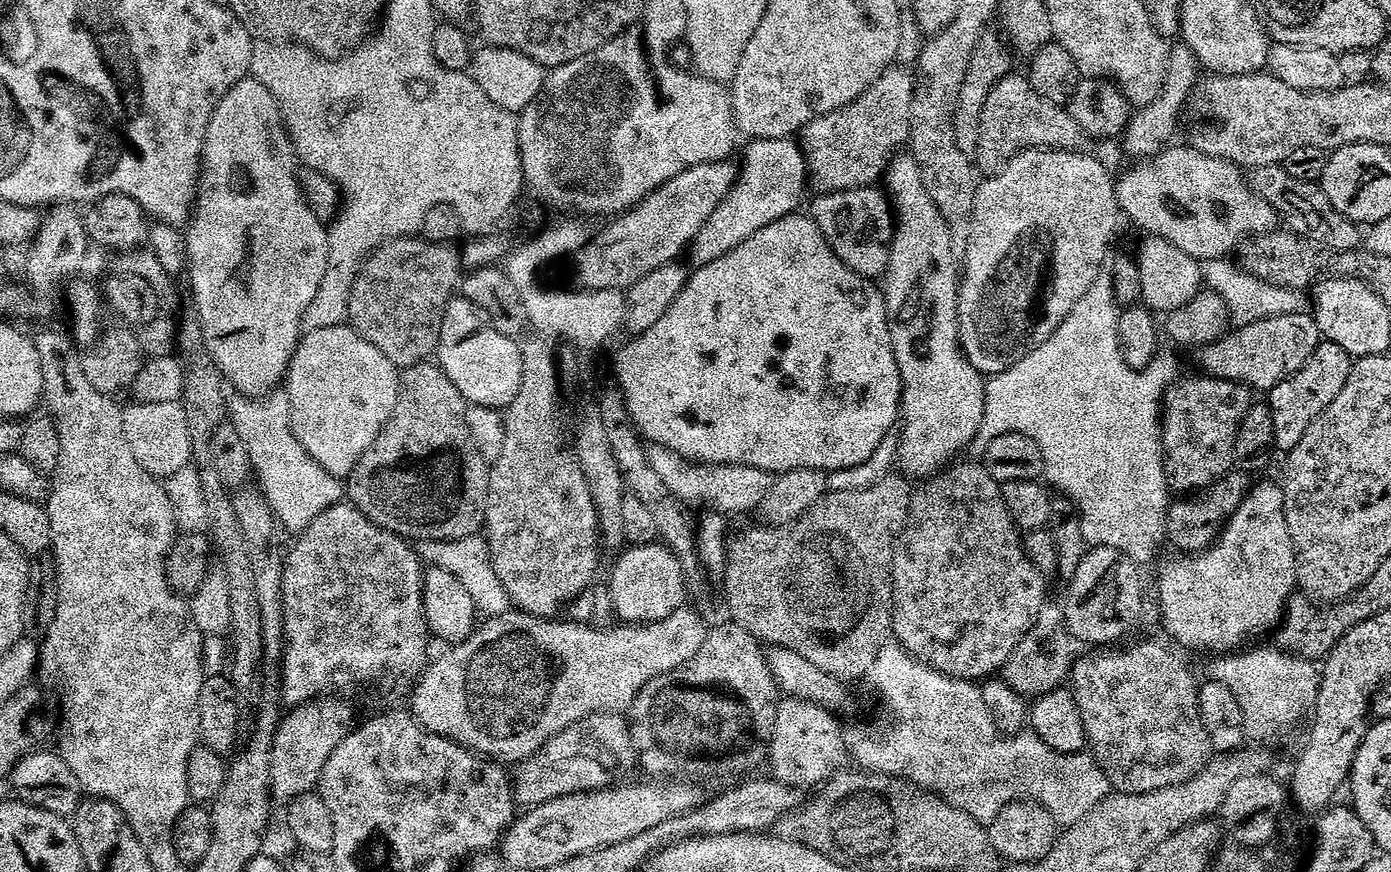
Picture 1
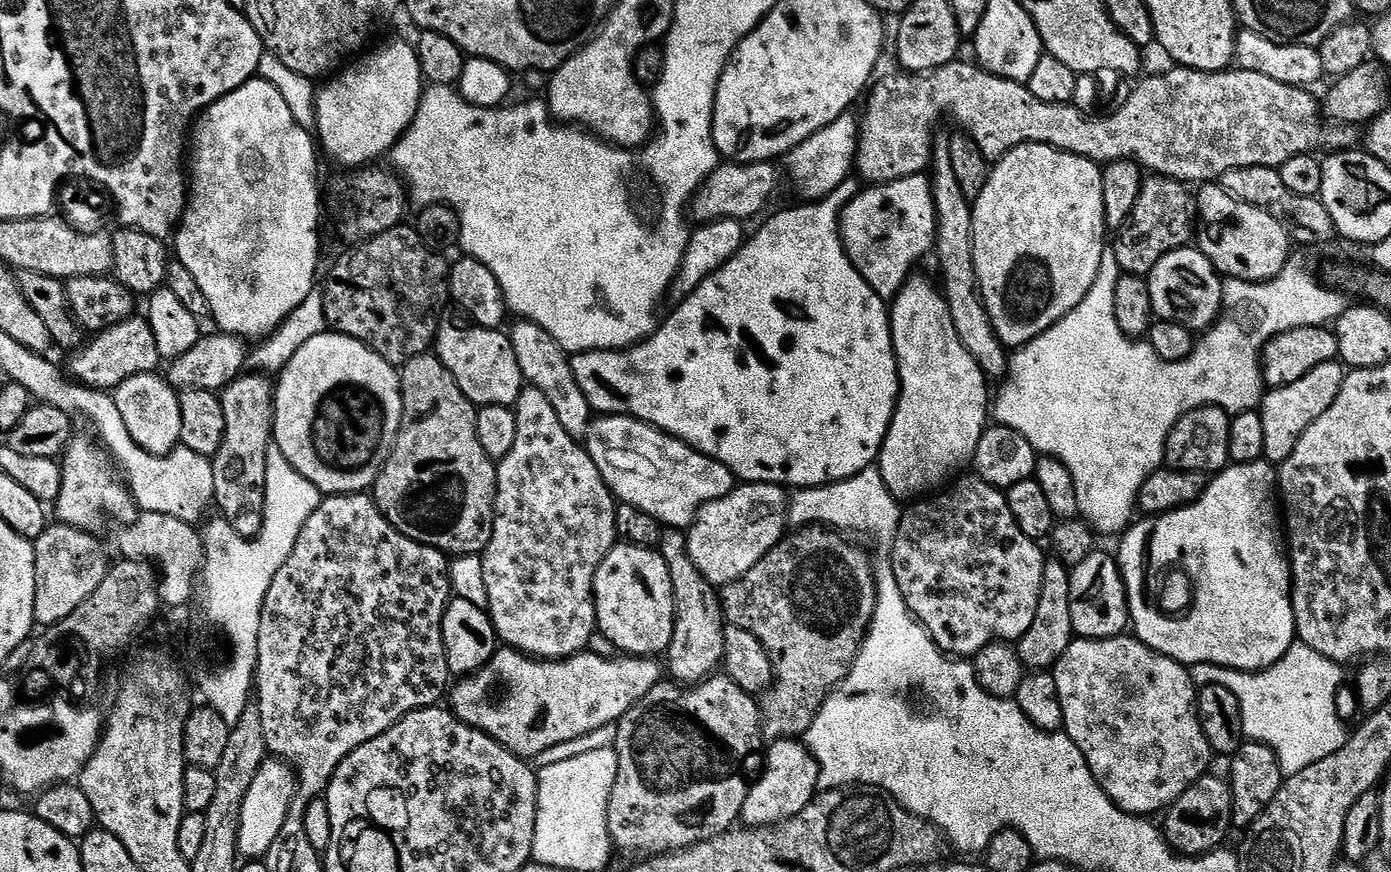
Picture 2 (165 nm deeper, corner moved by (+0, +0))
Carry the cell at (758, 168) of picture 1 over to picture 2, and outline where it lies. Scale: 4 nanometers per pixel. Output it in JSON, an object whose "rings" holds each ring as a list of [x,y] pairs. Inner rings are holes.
{"rings":[[[852,114],[838,117],[830,126],[810,134],[806,142],[802,142],[786,157],[788,172],[792,175],[792,188],[804,202],[825,200],[842,182],[846,182],[854,172],[856,150],[860,146],[861,121]]]}

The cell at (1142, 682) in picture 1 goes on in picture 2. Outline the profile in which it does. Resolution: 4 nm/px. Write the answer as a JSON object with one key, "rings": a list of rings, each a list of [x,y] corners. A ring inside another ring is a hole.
{"rings":[[[1121,634],[1102,640],[1076,638],[1066,650],[1066,654],[1062,654],[1062,658],[1058,658],[1051,673],[1058,686],[1058,702],[1062,702],[1062,714],[1064,715],[1062,731],[1072,739],[1074,746],[1078,746],[1078,750],[1082,750],[1082,758],[1086,758],[1086,766],[1090,766],[1098,786],[1102,786],[1102,790],[1123,812],[1130,816],[1145,818],[1151,817],[1153,815],[1151,812],[1163,813],[1178,798],[1182,798],[1182,794],[1186,794],[1186,790],[1191,784],[1198,782],[1201,776],[1209,771],[1208,763],[1214,760],[1214,753],[1212,747],[1206,742],[1206,734],[1200,725],[1200,715],[1196,712],[1198,689],[1192,682],[1191,671],[1185,665],[1179,664],[1177,660],[1172,660],[1169,656],[1163,656],[1162,653],[1147,648],[1132,634]]]}

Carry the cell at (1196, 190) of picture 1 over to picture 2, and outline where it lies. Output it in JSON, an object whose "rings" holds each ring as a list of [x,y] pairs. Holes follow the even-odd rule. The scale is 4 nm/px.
{"rings":[[[1209,182],[1195,193],[1194,203],[1196,214],[1201,221],[1208,223],[1208,228],[1197,227],[1194,232],[1194,240],[1200,251],[1210,258],[1210,262],[1216,267],[1221,277],[1230,279],[1242,279],[1248,283],[1262,283],[1270,281],[1286,266],[1290,255],[1290,237],[1287,230],[1266,210],[1258,206],[1250,206],[1246,202],[1238,202],[1226,190],[1222,190],[1219,183]]]}

